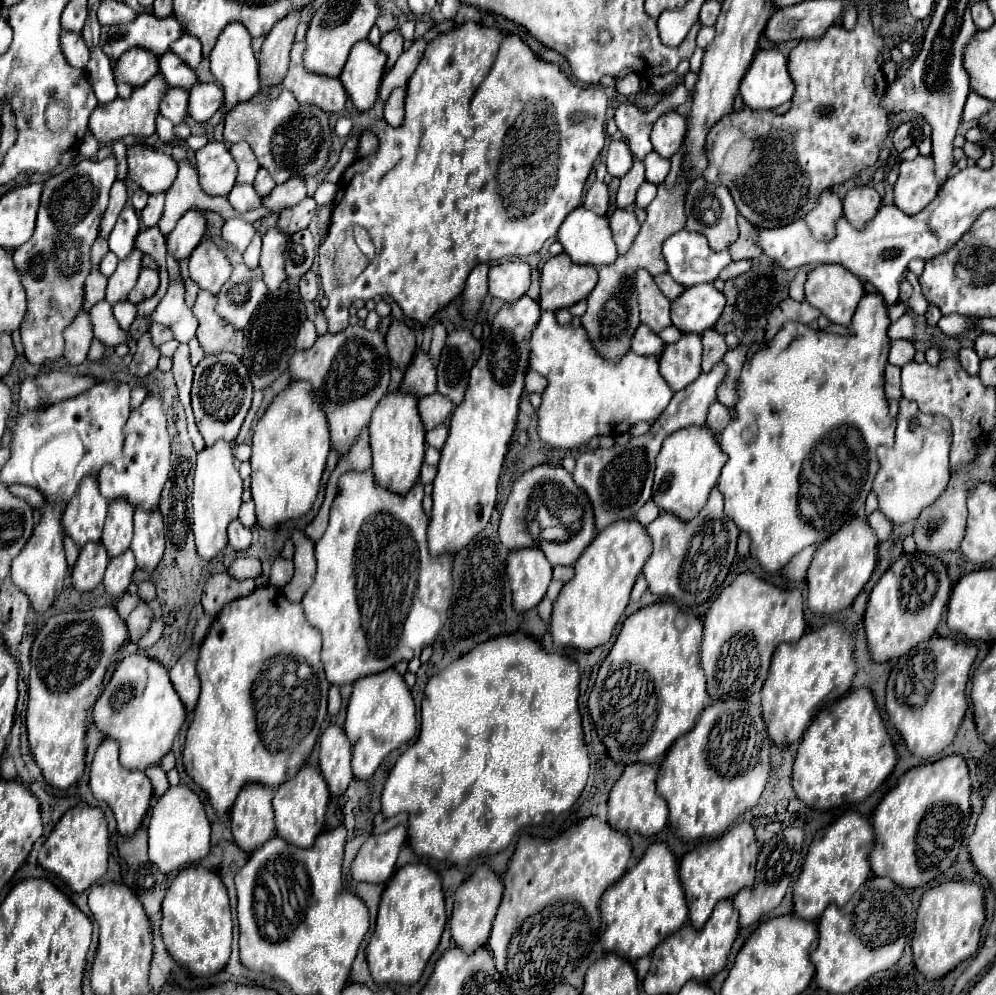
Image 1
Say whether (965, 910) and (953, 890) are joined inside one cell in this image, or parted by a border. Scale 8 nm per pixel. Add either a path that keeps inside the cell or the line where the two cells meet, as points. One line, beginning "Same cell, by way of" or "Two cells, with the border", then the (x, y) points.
Same cell, by way of (962, 915)

